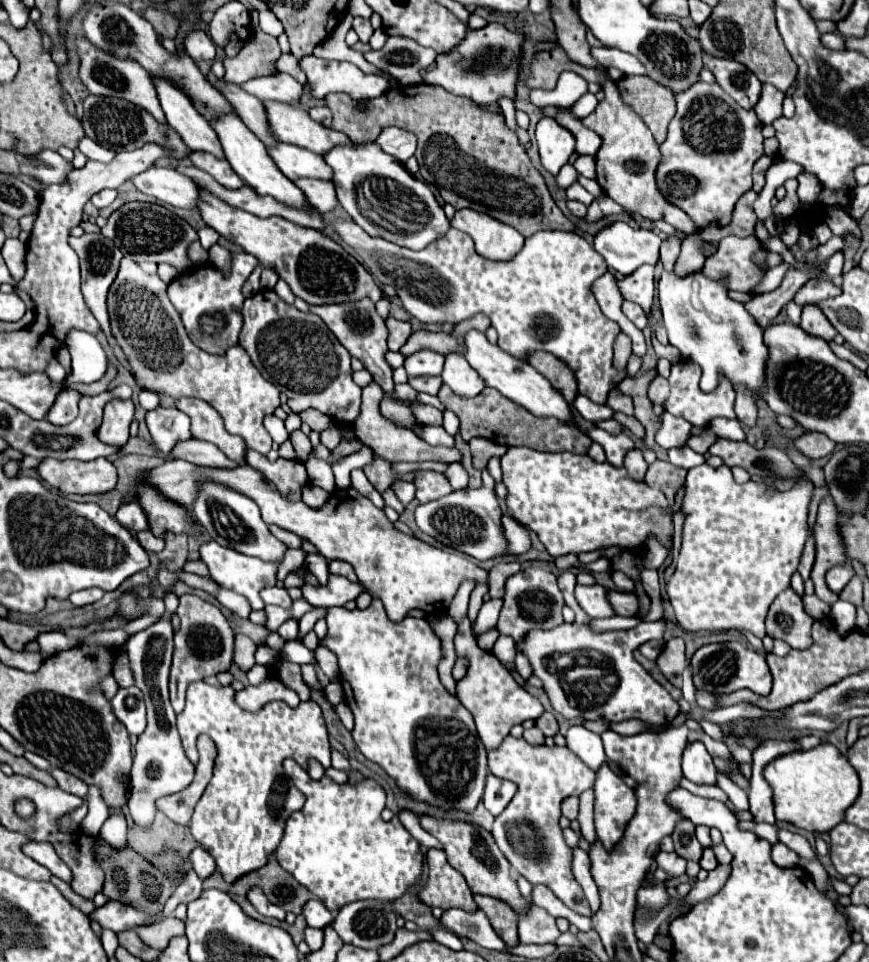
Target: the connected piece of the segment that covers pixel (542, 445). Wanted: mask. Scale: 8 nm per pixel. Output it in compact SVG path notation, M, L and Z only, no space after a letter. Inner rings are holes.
M441 386L437 396L447 410L451 410L459 416L459 420L461 420L459 432L465 442L469 438L479 436L479 438L487 438L487 440L493 440L503 446L523 446L525 444L527 448L541 450L541 452L571 452L571 454L587 454L587 450L593 442L579 428L561 424L555 418L533 418L533 414L529 414L527 410L523 412L521 406L507 402L507 398L497 394L497 390L485 388L475 398L459 398L457 394L453 394L449 390L449 386ZM523 416L525 416L525 420L523 420Z

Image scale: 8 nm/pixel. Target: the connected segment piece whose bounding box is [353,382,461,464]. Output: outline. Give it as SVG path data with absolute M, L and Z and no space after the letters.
M373 382L369 386L363 388L363 402L361 402L361 414L357 416L357 420L353 422L355 434L357 438L367 444L379 458L387 460L387 462L425 462L425 460L433 460L433 462L459 462L461 454L457 452L457 448L443 448L443 446L429 446L425 440L421 440L419 436L415 436L409 428L403 426L395 426L391 424L387 418L381 416L379 412L379 402L383 398L383 390Z

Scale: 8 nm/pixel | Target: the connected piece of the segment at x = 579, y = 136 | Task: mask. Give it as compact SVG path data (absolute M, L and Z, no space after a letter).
M563 110L563 112L557 114L557 122L559 122L561 126L565 126L567 130L573 132L573 136L575 136L575 140L577 140L575 150L577 150L579 154L591 154L591 156L597 154L597 150L599 150L599 146L601 146L601 138L599 138L593 130L585 128L579 118L575 118L575 116L571 116L569 112Z

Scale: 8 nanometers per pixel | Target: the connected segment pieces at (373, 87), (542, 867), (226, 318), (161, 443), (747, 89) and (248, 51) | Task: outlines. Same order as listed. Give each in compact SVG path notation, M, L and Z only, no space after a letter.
M311 54L301 58L299 66L307 74L307 88L313 98L325 98L331 92L345 92L353 100L377 98L387 90L385 78L363 74L351 62L325 60Z
M507 736L497 750L489 752L489 768L495 776L511 780L519 786L509 806L495 818L491 830L505 858L531 884L549 886L553 894L557 894L557 898L563 900L571 910L591 916L589 902L571 874L571 848L561 836L559 804L567 796L579 796L587 788L593 788L595 772L565 746L531 746L523 738L513 736Z
M239 252L239 254L233 254L233 268L229 276L223 276L219 270L215 270L209 264L201 264L201 266L195 266L195 270L191 272L181 274L169 284L169 300L179 312L189 338L201 350L209 354L223 354L227 348L237 344L237 336L243 322L241 306L245 300L241 286L257 264L259 262L255 256L247 252Z
M155 408L145 416L151 438L157 448L167 454L173 448L173 442L191 438L189 434L189 416L177 408Z
M703 54L703 56L705 56L705 66L715 74L717 84L729 96L733 96L733 100L741 108L749 110L759 102L761 82L747 66L741 66L739 62L733 62L727 58L713 58L707 54Z
M251 10L253 20L253 38L245 42L243 50L237 56L227 56L223 60L225 66L225 82L241 84L247 82L247 78L255 78L261 74L273 74L273 62L281 56L277 38L263 34L257 26L257 10Z

